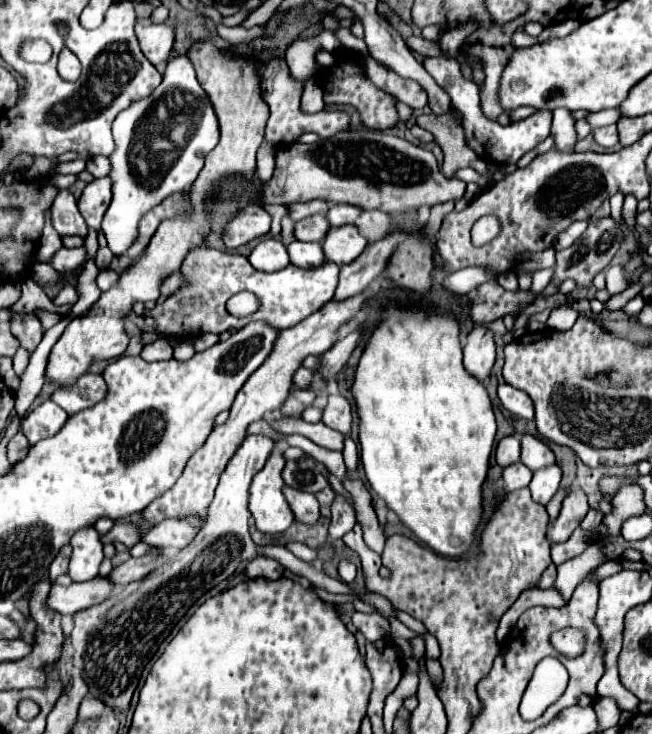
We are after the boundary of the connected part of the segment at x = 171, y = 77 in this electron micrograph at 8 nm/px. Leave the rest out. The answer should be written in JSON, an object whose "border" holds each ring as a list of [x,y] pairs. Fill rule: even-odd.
{"border":[[[185,55],[175,57],[167,63],[167,69],[163,73],[161,85],[155,89],[149,99],[133,103],[129,109],[121,111],[113,121],[113,139],[117,145],[117,151],[109,157],[113,163],[113,173],[109,175],[113,179],[113,201],[103,217],[103,233],[107,239],[107,247],[115,253],[127,251],[137,237],[137,225],[141,221],[141,215],[149,211],[149,207],[155,207],[161,203],[161,199],[169,197],[175,191],[189,191],[193,181],[197,179],[205,155],[219,143],[219,121],[213,111],[213,105],[199,85],[193,65]]]}

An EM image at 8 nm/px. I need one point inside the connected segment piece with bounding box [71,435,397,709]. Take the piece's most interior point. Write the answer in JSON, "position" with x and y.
{"position":[113,640]}

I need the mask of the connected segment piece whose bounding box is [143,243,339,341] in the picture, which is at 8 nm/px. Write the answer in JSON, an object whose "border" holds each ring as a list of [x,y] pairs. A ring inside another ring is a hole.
{"border":[[[203,243],[199,247],[193,247],[189,255],[185,255],[179,273],[185,277],[187,285],[169,295],[165,303],[157,303],[151,309],[143,309],[143,317],[151,317],[155,321],[153,329],[157,333],[187,341],[201,337],[201,333],[219,335],[223,331],[241,329],[249,323],[249,319],[263,321],[273,329],[287,329],[291,325],[297,325],[333,299],[339,265],[325,261],[313,269],[299,269],[287,265],[285,269],[275,273],[261,273],[253,269],[247,257],[237,253],[223,253]],[[239,291],[251,291],[259,299],[259,307],[255,313],[247,317],[235,317],[227,311],[227,299]]]}

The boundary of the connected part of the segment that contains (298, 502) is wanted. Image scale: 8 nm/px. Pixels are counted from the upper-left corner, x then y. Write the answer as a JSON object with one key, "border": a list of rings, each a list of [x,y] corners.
{"border":[[[283,487],[285,499],[295,515],[297,521],[301,523],[315,523],[319,519],[319,503],[313,495],[305,493],[305,491],[297,491],[293,487]]]}

